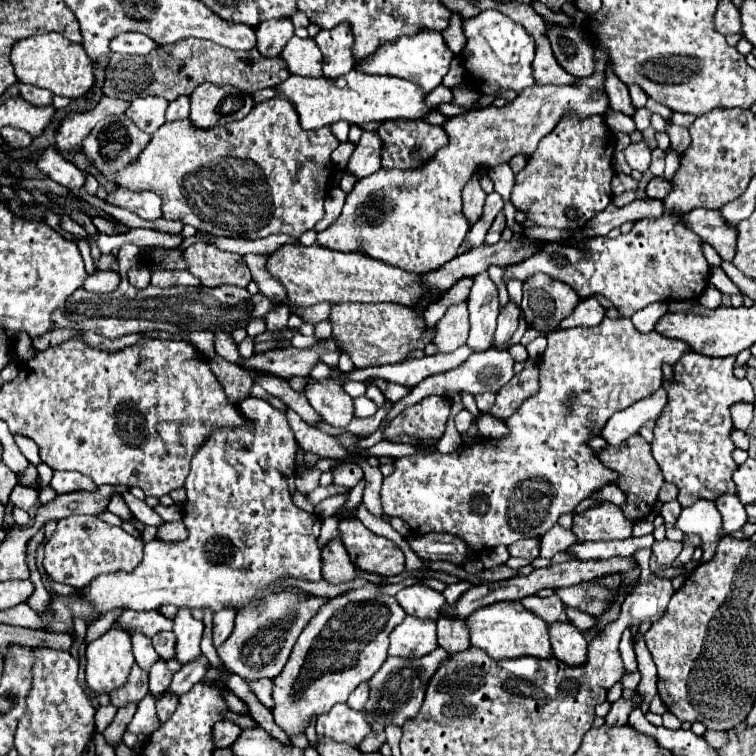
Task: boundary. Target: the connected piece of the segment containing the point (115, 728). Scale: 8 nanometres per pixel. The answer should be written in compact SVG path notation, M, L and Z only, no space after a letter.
M124 706L124 708L120 708L118 714L116 714L116 718L112 720L112 724L102 732L104 740L106 740L110 746L116 748L116 746L122 742L122 736L124 736L124 732L126 732L126 726L128 726L130 718L134 716L134 710L136 710L136 706Z

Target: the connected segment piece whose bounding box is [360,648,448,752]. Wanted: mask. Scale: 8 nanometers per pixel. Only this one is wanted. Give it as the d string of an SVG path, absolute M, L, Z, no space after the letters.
M436 648L434 652L430 652L422 658L388 658L382 664L382 668L370 678L370 698L364 706L364 710L366 710L368 722L374 726L374 734L370 734L370 738L366 742L362 742L362 746L360 746L362 752L378 752L380 750L380 746L386 742L384 726L388 726L388 724L402 726L406 718L412 718L414 714L418 714L422 700L424 700L426 684L446 656L448 656L446 650Z

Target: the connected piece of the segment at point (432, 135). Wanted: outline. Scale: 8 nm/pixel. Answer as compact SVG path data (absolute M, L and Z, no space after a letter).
M398 118L394 122L384 122L378 128L384 142L382 146L382 166L386 168L414 168L426 162L430 154L446 144L446 132L442 126L432 126L424 120L406 122Z

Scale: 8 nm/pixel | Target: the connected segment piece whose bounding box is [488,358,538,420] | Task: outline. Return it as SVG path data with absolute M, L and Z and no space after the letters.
M528 358L524 362L524 370L520 374L514 374L514 378L498 390L496 404L488 412L494 414L498 420L506 420L526 398L530 398L530 394L536 392L538 392L538 364Z

